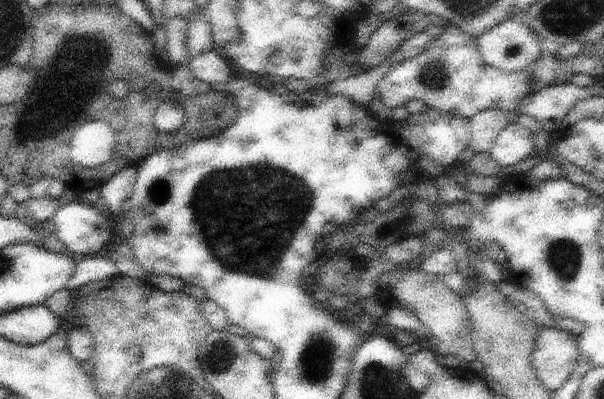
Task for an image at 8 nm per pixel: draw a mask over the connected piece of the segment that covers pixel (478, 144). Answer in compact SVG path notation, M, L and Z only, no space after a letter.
M499 108L488 109L475 114L470 119L472 150L490 152L502 129L509 122L509 112Z

